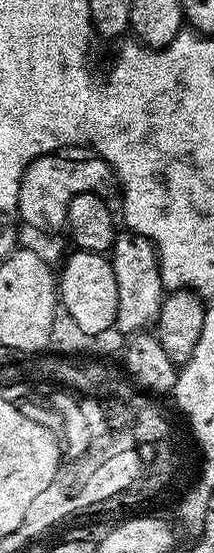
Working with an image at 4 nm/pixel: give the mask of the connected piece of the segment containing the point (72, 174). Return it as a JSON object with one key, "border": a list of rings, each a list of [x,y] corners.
{"border":[[[52,153],[32,162],[19,182],[16,214],[21,217],[21,223],[46,232],[61,233],[67,225],[69,204],[79,193],[112,197],[118,188],[115,172],[103,157],[89,157],[78,159],[70,158],[68,154]]]}

